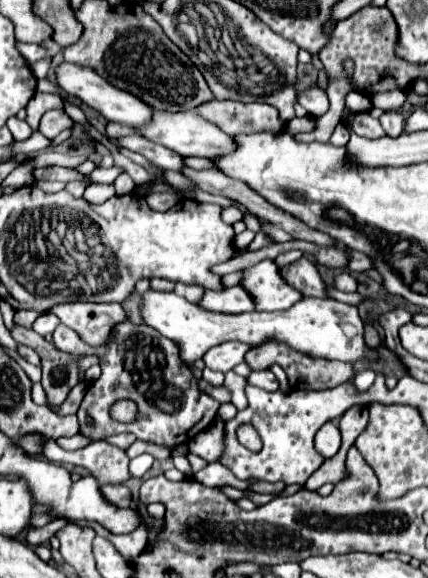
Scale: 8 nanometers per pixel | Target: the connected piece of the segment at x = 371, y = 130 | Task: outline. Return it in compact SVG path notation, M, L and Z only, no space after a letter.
M357 112L351 116L351 128L355 134L365 136L365 138L381 138L385 136L381 124L377 118L373 118L369 112Z

